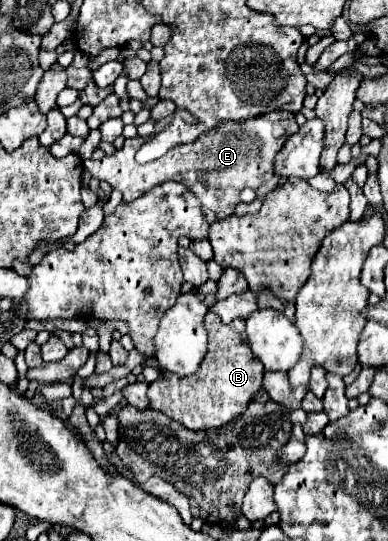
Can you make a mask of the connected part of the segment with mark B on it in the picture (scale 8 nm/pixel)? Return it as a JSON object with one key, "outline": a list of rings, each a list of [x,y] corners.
{"outline":[[[207,313],[205,329],[209,335],[209,349],[197,373],[189,377],[177,377],[169,371],[161,371],[159,377],[149,385],[147,393],[151,409],[165,413],[193,431],[217,429],[241,415],[259,391],[265,373],[261,361],[255,359],[253,351],[249,349],[245,321],[241,317],[233,319],[229,325],[223,325],[215,313]]]}

